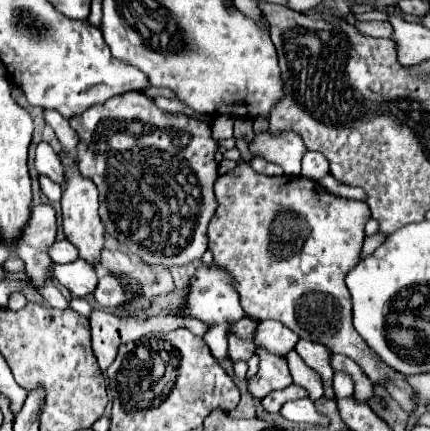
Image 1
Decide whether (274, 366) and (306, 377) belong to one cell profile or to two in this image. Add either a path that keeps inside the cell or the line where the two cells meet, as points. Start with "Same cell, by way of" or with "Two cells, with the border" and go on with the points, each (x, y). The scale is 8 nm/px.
Two cells, with the border (285, 356), (286, 361), (288, 362), (288, 367), (291, 371), (293, 382)

